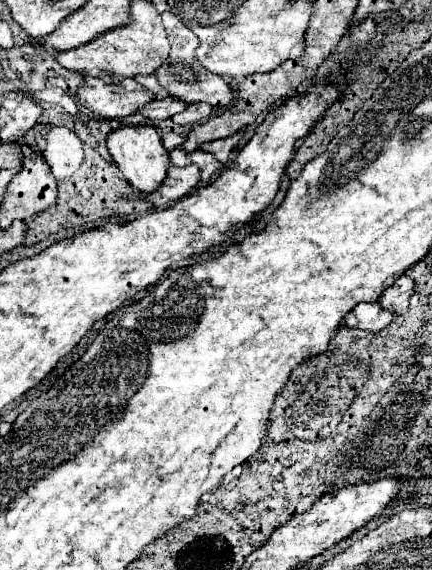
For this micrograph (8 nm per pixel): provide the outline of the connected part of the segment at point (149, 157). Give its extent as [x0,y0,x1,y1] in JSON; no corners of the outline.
[107,124,169,192]

